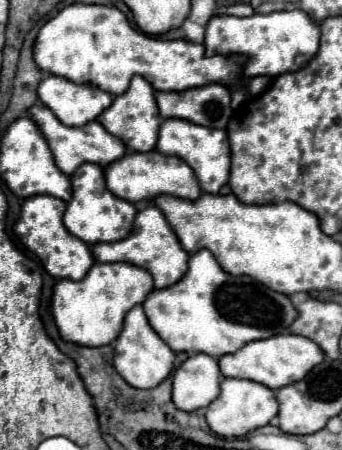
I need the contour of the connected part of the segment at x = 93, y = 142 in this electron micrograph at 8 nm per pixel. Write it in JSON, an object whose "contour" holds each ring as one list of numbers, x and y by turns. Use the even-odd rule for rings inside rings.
{"contour":[[37,104,29,110,29,116,37,124,37,128,41,130,43,138,47,140,57,168,67,176,73,174,75,168,83,162,93,162,93,164,99,164,99,166,107,166,107,164,119,160,125,154,123,142,119,138,115,138,113,134,109,134,97,120,87,122,85,126,79,126,79,128,71,128,71,126,61,124,49,108,43,108,43,106,37,106]]}

